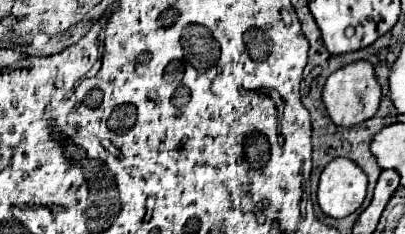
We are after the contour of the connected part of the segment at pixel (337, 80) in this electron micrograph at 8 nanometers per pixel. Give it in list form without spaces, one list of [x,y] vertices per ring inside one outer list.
[[[355,61],[351,65],[341,67],[333,75],[329,75],[323,87],[323,103],[327,107],[331,121],[339,127],[353,127],[371,119],[379,109],[379,99],[381,99],[381,85],[369,61]]]

